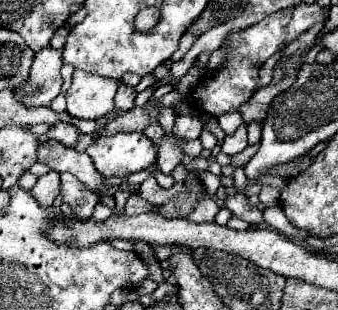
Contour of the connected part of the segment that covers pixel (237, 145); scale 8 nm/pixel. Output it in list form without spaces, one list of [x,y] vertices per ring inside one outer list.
[[[240,125],[234,135],[226,135],[226,139],[222,143],[222,153],[232,157],[232,155],[244,151],[246,147],[248,147],[248,143],[246,143],[246,127]]]

